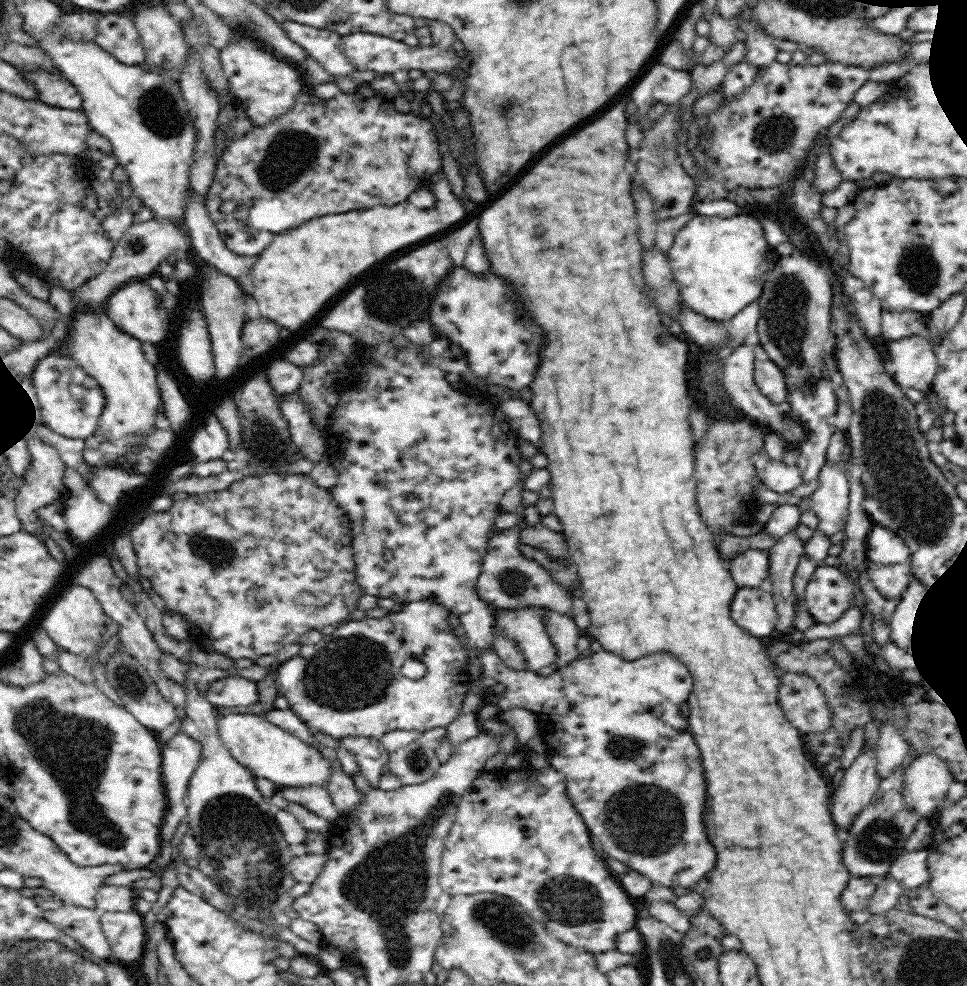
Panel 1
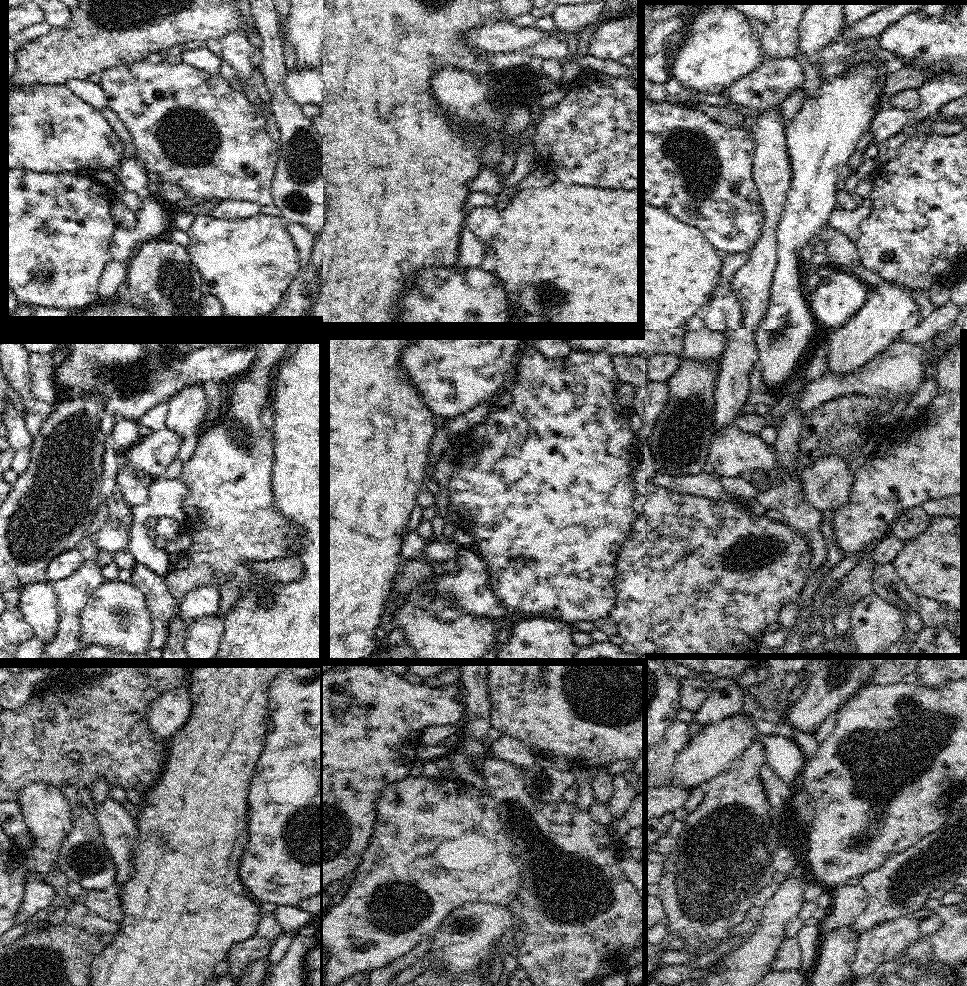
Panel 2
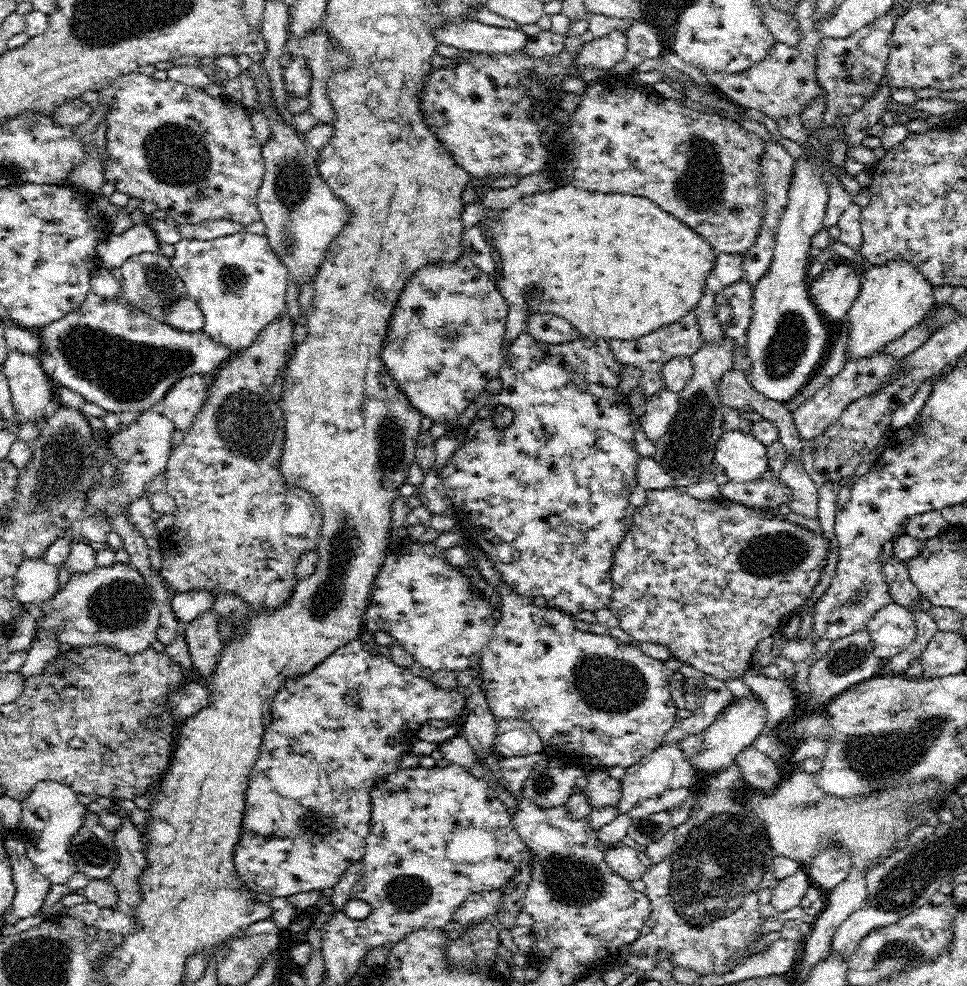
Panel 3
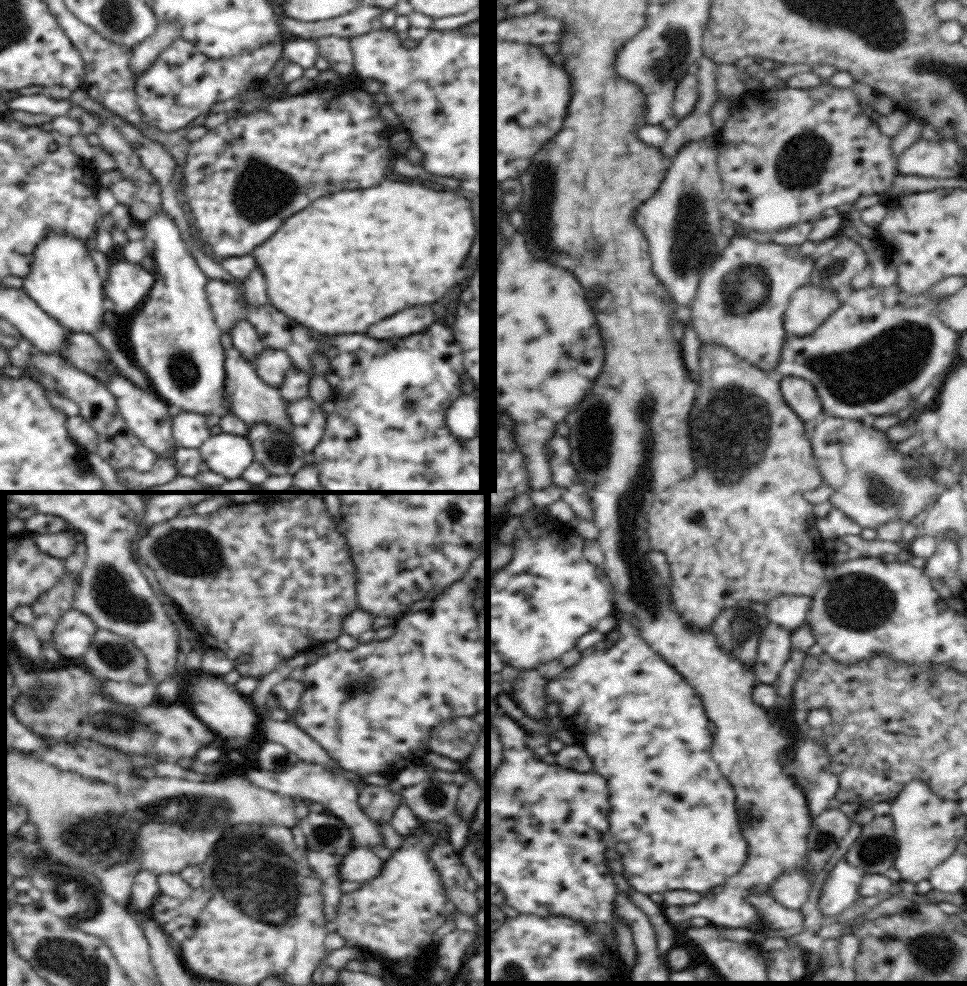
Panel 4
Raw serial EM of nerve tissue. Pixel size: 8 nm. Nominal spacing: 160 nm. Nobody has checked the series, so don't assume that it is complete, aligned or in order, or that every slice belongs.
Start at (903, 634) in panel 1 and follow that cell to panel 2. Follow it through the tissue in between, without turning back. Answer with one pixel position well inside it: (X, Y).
(37, 602)

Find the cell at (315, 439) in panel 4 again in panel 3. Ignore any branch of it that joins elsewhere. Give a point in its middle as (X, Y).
(660, 408)

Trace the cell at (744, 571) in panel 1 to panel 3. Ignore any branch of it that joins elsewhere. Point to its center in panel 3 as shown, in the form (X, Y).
(186, 606)

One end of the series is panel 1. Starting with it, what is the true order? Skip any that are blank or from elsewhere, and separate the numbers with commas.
1, 2, 3, 4

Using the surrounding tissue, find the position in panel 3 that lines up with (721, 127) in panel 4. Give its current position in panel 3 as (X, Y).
(258, 127)

